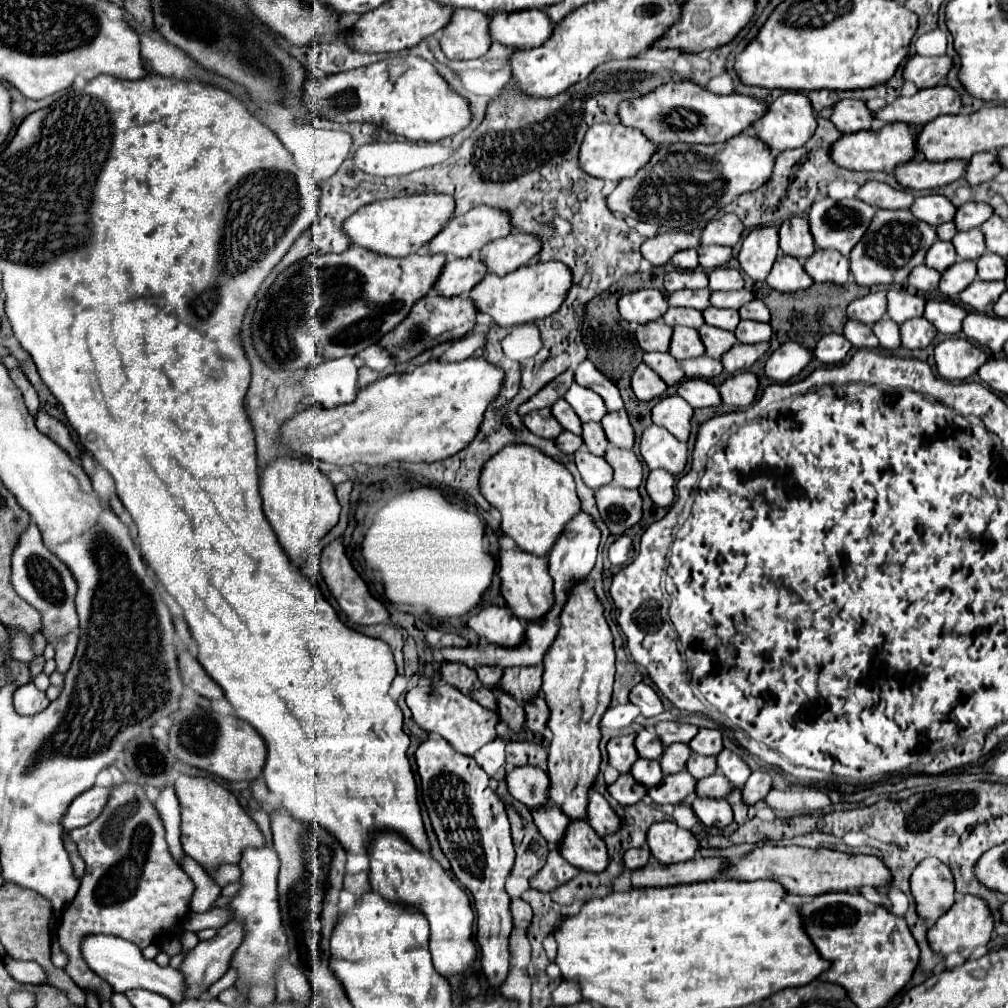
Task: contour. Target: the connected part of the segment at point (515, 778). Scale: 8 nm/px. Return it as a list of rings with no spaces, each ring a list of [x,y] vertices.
[[[518,766],[510,774],[506,774],[508,790],[518,800],[524,802],[530,810],[542,808],[550,802],[548,798],[548,774],[532,768],[532,766]]]

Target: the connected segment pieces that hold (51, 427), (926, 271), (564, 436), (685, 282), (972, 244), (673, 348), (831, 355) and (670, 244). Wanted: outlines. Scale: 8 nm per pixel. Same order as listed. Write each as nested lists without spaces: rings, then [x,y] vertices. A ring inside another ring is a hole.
[[[38,410],[38,412],[36,412],[36,426],[38,426],[44,434],[48,434],[58,446],[62,446],[76,462],[80,462],[80,460],[78,460],[78,448],[76,448],[76,444],[72,442],[68,428],[66,428],[60,420],[56,420],[54,416],[50,416],[46,410]]]
[[[918,266],[916,270],[912,270],[912,274],[908,276],[908,284],[916,290],[924,290],[924,292],[930,292],[930,290],[938,290],[938,284],[940,284],[940,272],[938,270],[932,270],[928,266]]]
[[[562,432],[556,438],[556,446],[564,452],[564,454],[576,454],[576,450],[582,448],[582,438],[572,434],[572,432]]]
[[[696,268],[696,270],[672,270],[666,274],[664,288],[668,292],[684,290],[684,288],[708,288],[708,272]]]
[[[980,228],[958,232],[952,238],[952,244],[956,246],[956,254],[960,260],[976,260],[986,252],[984,234],[980,234]]]
[[[676,326],[674,336],[670,342],[670,354],[680,362],[686,358],[696,358],[704,354],[704,344],[700,342],[698,330],[686,328],[686,326]]]
[[[842,334],[822,336],[814,348],[814,356],[822,364],[840,364],[852,350],[852,344]]]
[[[678,230],[678,232],[664,232],[664,234],[656,236],[656,238],[646,240],[642,244],[640,252],[654,266],[664,266],[664,264],[668,264],[668,260],[676,252],[680,252],[684,248],[698,248],[698,246],[700,246],[700,238],[698,236]]]

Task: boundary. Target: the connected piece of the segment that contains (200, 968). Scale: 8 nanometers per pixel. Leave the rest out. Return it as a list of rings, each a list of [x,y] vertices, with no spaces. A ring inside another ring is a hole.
[[[230,920],[218,930],[218,934],[208,942],[198,942],[196,948],[188,952],[180,970],[188,984],[188,996],[198,998],[208,990],[224,972],[230,968],[232,954],[244,940],[244,922]]]

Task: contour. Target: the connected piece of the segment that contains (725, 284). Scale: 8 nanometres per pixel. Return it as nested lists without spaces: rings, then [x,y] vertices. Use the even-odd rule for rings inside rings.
[[[716,268],[710,272],[710,290],[718,292],[720,288],[736,288],[742,290],[744,288],[744,278],[738,270],[734,268]]]

